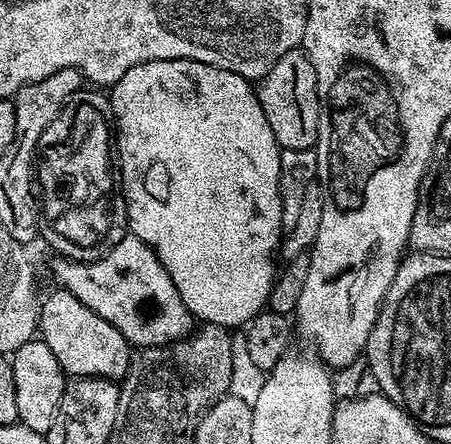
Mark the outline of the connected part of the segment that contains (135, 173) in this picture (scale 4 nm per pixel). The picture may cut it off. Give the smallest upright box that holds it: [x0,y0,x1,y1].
[110,58,282,327]

